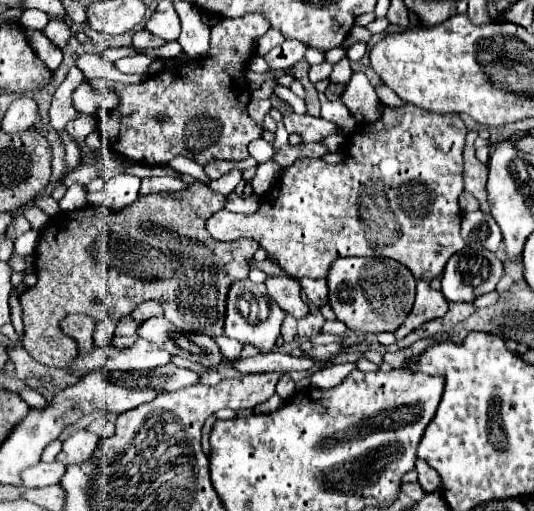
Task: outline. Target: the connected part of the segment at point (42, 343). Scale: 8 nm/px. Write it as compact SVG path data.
M194 182L178 192L138 196L130 206L120 210L84 206L52 216L40 230L40 240L34 252L34 274L38 276L38 282L32 288L26 288L20 296L24 310L22 346L44 366L68 368L76 358L76 340L62 332L62 318L68 314L88 314L96 322L104 318L118 322L122 316L130 316L138 304L148 300L160 302L166 320L174 322L174 326L182 332L206 334L212 338L222 336L228 290L234 282L248 278L248 272L252 270L250 262L254 252L260 248L254 240L222 242L210 236L206 222L214 212L224 210L224 204L224 194L214 192L202 182Z

